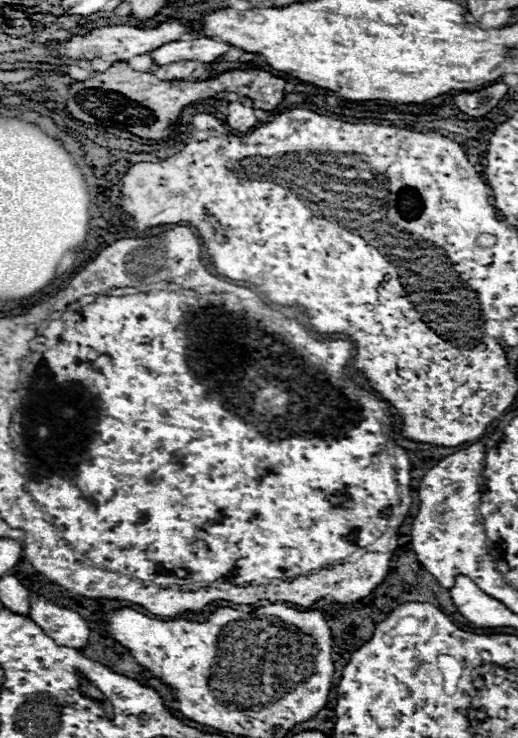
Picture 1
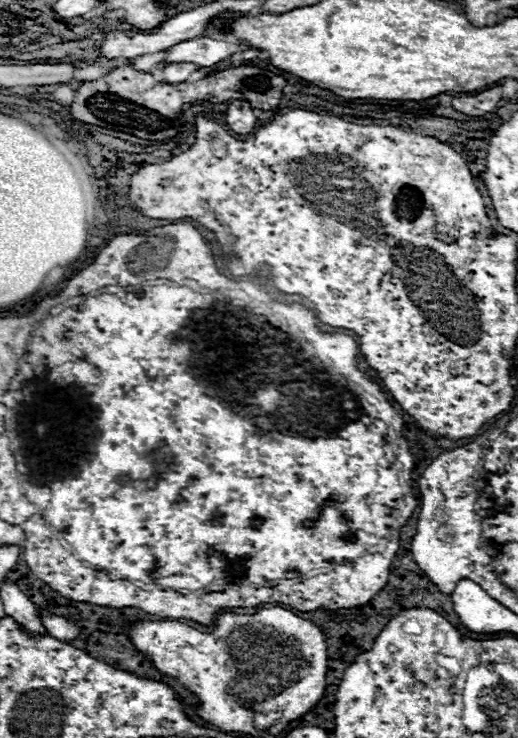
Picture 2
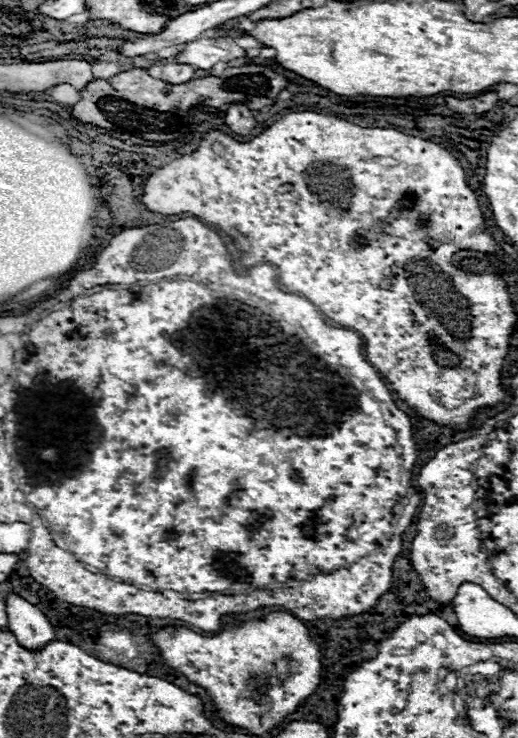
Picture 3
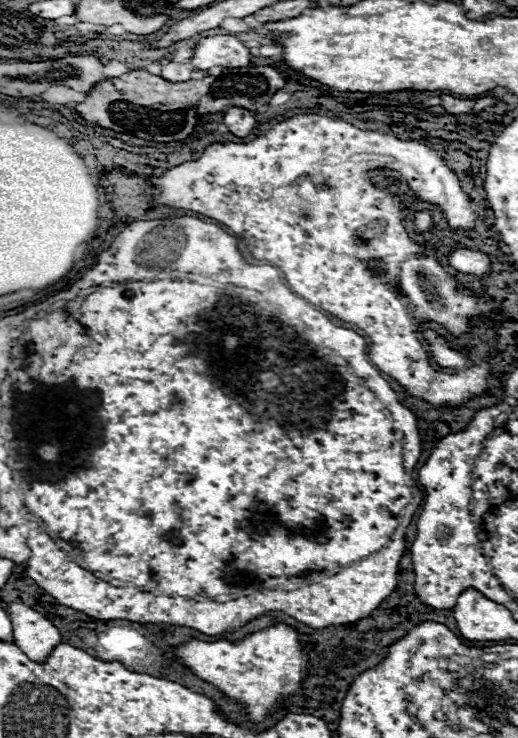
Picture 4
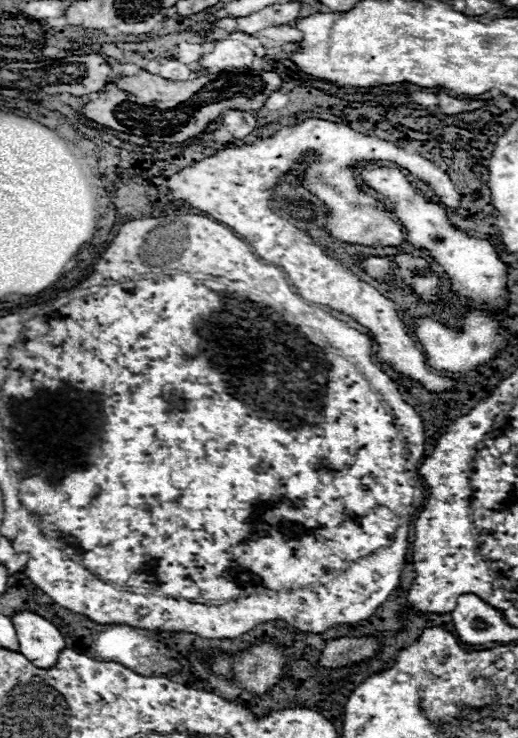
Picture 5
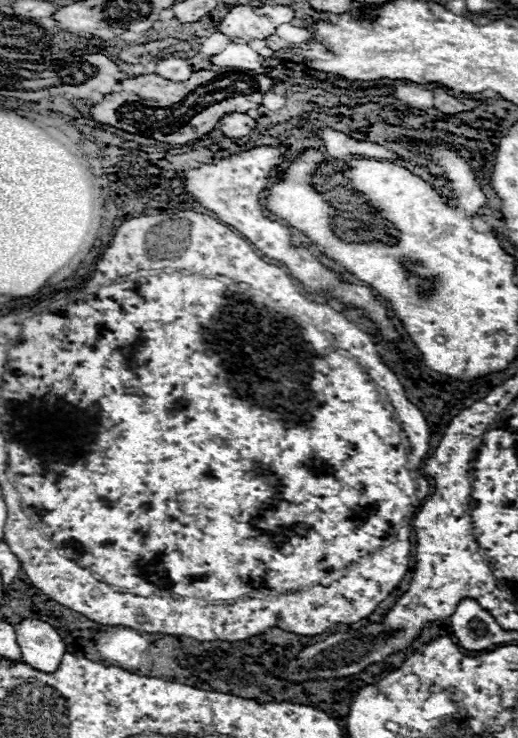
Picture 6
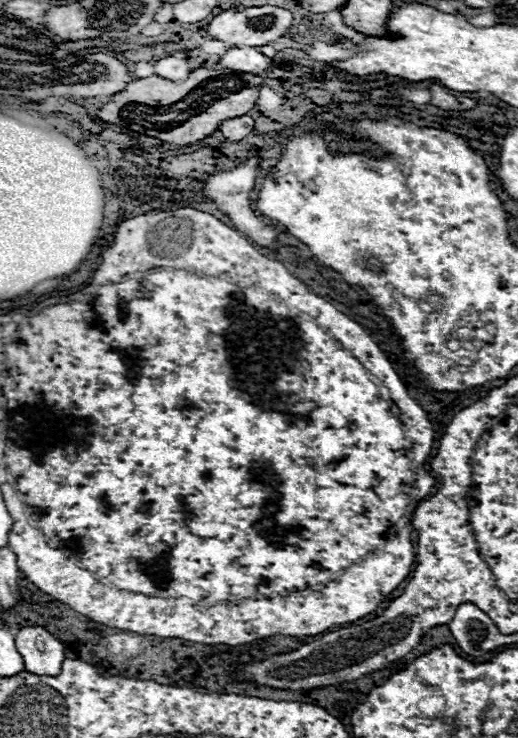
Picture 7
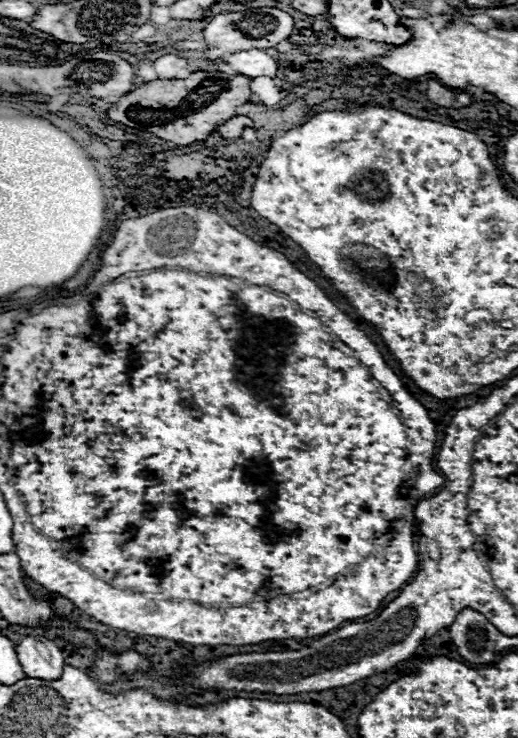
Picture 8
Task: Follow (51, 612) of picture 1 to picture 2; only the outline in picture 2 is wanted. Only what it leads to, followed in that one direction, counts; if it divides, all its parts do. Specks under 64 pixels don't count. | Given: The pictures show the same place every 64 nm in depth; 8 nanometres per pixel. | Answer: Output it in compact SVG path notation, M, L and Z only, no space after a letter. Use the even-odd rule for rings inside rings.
M40 610L40 616L42 616L42 622L46 626L46 630L56 636L56 640L62 640L62 642L68 642L72 638L78 636L78 626L74 626L70 620L66 618L60 618L56 614L50 614L46 610Z

